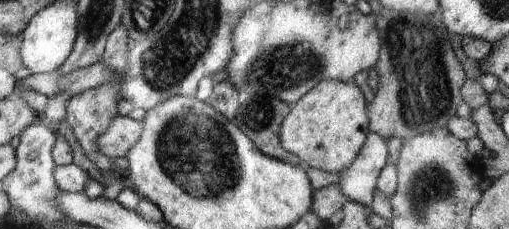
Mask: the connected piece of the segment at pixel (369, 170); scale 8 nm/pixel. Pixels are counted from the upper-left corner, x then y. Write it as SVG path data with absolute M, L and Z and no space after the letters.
M370 132L358 157L349 168L339 172L341 182L338 186L349 200L372 204L376 181L387 163L387 141L376 133Z

